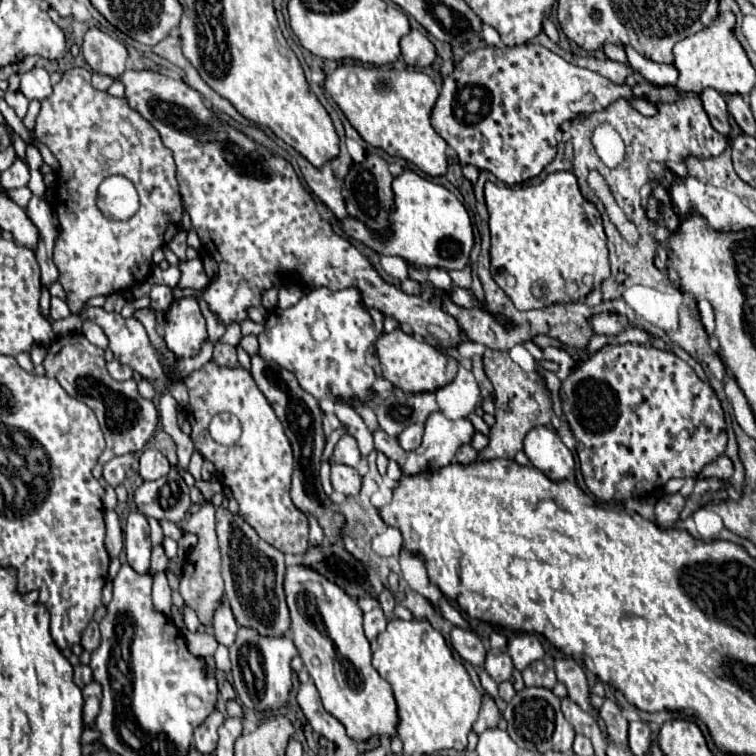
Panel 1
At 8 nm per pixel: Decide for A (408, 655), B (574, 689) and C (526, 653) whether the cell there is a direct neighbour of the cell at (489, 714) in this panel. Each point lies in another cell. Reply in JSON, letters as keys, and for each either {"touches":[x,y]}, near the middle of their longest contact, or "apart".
{"A":{"touches":[478,712]},"B":"apart","C":"apart"}

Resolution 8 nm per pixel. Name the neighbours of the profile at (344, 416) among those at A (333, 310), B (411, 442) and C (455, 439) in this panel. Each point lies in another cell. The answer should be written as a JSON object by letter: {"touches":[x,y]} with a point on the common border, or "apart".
{"A":{"touches":[343,402]},"B":"apart","C":{"touches":[373,440]}}

